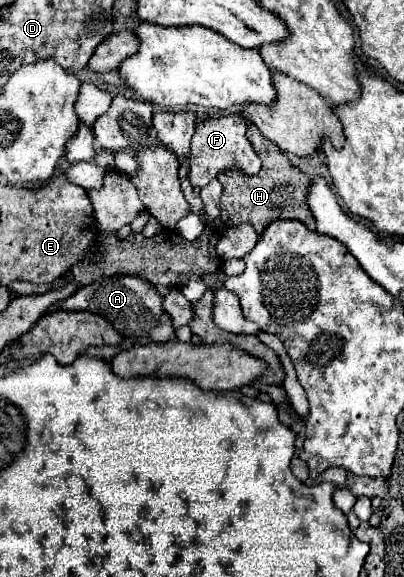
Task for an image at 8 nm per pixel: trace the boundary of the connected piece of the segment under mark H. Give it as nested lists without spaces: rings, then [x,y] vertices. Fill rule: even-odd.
[[[262,138],[262,150],[266,150],[266,156],[262,156],[262,170],[258,174],[244,174],[240,170],[222,172],[218,180],[222,182],[222,196],[220,196],[220,218],[226,226],[238,226],[242,222],[248,222],[254,226],[254,230],[260,234],[270,222],[290,218],[300,220],[308,228],[314,228],[314,216],[306,204],[306,188],[308,188],[308,176],[300,172],[296,166],[290,164],[290,160],[272,144],[270,140]]]

